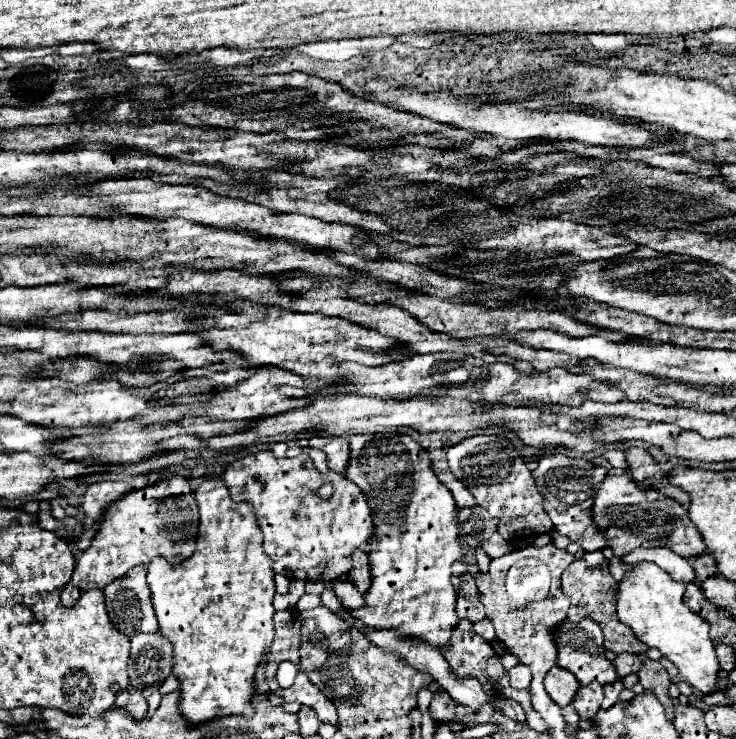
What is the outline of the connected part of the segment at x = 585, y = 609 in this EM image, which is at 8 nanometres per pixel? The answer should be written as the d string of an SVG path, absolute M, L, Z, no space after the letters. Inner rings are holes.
M581 559L573 561L571 567L567 567L567 571L563 573L561 585L563 585L565 595L571 599L571 607L569 607L569 615L567 615L569 621L583 621L583 619L593 619L593 621L603 621L603 623L611 621L611 617L615 613L617 581L609 573L607 561L603 561L597 567L587 567L585 561L581 561Z

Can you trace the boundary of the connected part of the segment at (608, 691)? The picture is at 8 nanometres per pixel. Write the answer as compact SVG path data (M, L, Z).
M617 679L615 683L607 683L603 689L605 689L605 699L603 699L603 703L601 703L601 709L609 709L611 705L615 705L615 703L619 701L617 695L619 695L621 689L623 689L623 681Z

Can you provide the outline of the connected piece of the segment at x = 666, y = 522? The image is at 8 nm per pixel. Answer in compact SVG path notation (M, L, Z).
M607 475L603 479L591 507L591 519L609 541L609 547L613 549L615 557L629 553L637 547L659 547L659 545L671 547L681 557L701 555L707 549L699 531L691 523L687 509L681 503L657 491L647 491L635 485L635 481L629 475L623 477Z

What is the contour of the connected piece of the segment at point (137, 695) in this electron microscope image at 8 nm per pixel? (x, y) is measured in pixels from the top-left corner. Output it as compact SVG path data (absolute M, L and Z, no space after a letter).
M133 687L117 693L115 705L125 709L125 711L131 711L135 719L143 719L143 715L147 713L147 699L145 699L143 691L135 691Z

